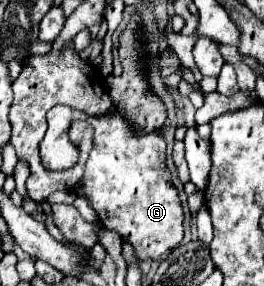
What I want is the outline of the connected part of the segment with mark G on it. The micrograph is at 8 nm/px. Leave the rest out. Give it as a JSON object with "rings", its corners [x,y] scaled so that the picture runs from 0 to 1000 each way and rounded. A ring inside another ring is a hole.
{"rings":[[[447,385],[371,413],[303,392],[295,420],[326,420],[356,448],[356,517],[288,678],[333,699],[402,804],[439,811],[508,867],[523,916],[598,909],[667,867],[697,825],[689,706],[629,587],[629,490],[598,455],[515,462]]]}

